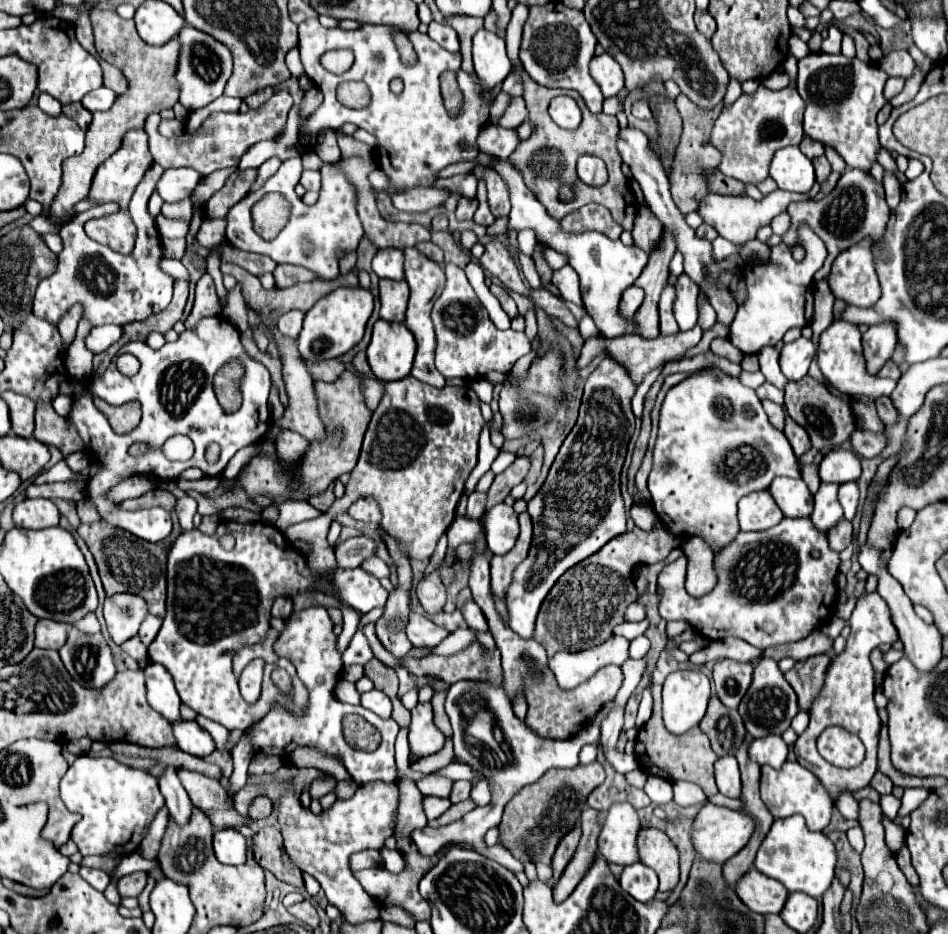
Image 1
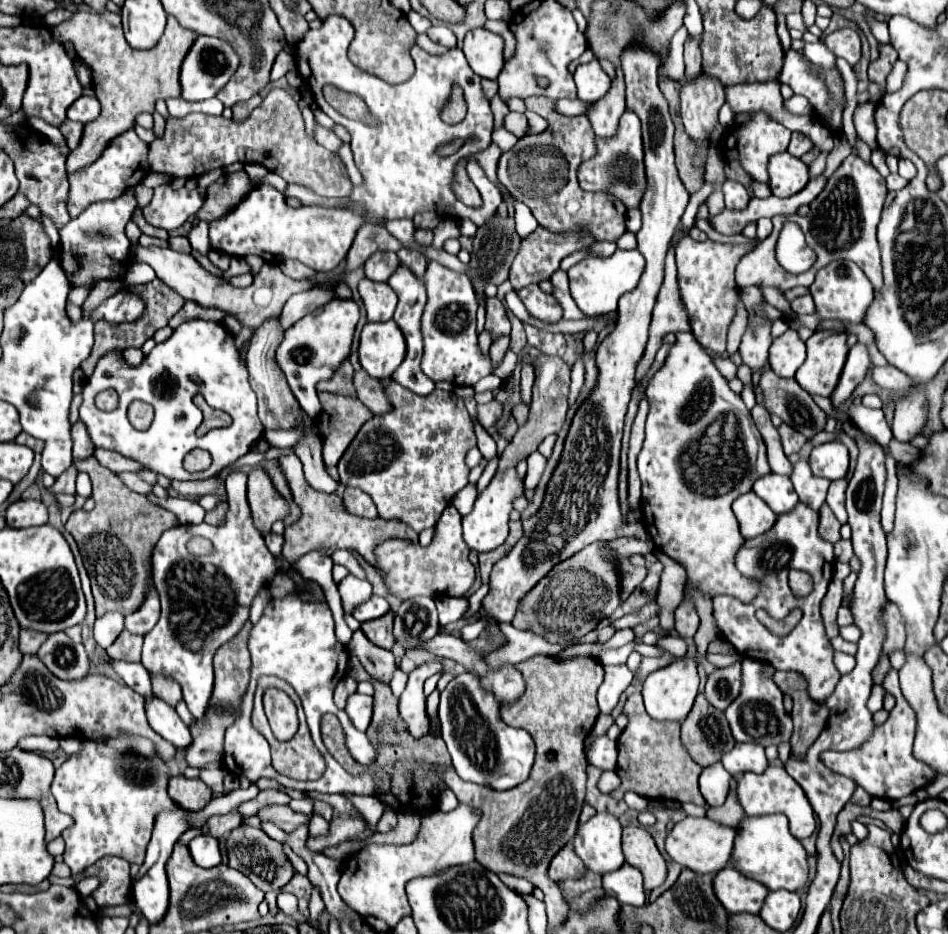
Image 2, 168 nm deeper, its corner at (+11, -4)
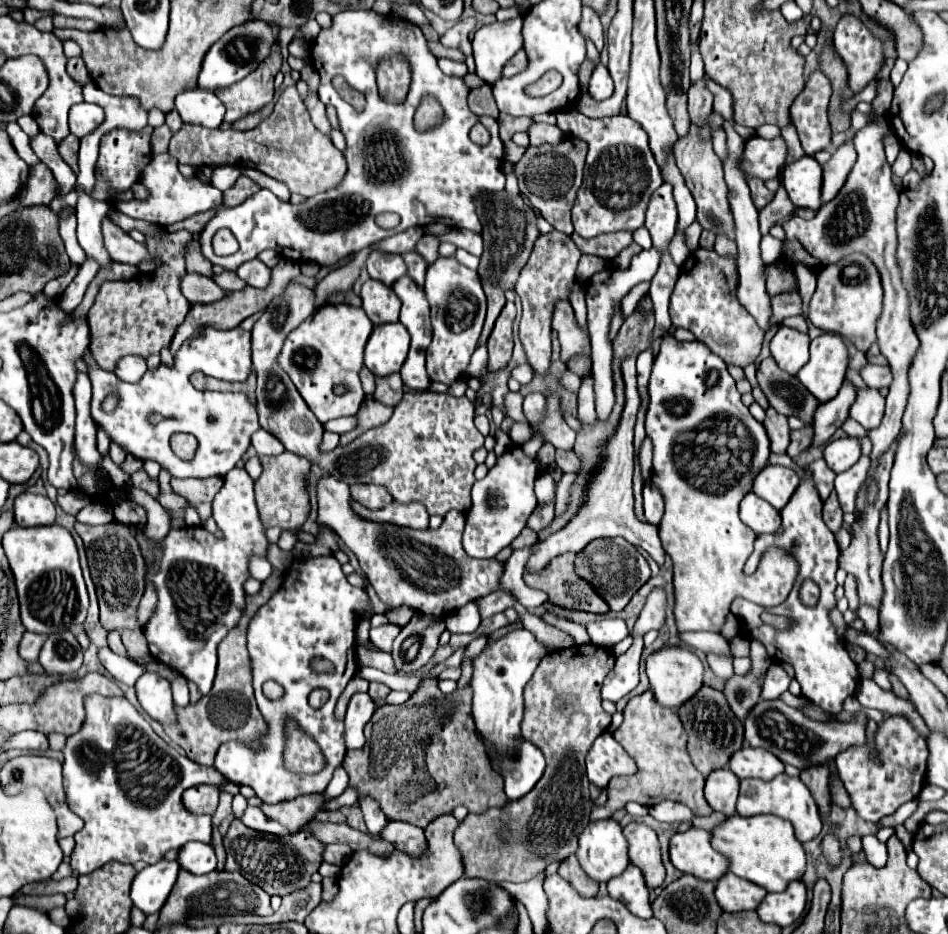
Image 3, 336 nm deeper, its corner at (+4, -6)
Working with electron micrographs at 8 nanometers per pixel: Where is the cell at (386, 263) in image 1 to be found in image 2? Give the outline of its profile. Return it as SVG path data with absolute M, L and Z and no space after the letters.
M376 252L364 262L366 278L376 282L388 282L394 270L400 266L400 260L394 252Z

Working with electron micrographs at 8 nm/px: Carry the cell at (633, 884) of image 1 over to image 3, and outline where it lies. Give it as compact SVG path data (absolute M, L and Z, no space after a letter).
M629 864L621 876L611 878L607 882L607 890L609 896L623 902L631 914L639 918L651 918L649 890L645 886L643 874L633 864Z

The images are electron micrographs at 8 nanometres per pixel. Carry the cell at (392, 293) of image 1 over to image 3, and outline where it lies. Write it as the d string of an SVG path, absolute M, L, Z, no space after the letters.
M367 280L361 288L361 300L365 314L375 326L385 322L397 322L401 302L393 288L379 284L375 280Z

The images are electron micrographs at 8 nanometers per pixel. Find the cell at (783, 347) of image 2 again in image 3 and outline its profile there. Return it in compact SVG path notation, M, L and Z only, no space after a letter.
M781 324L771 340L771 354L781 370L797 374L809 360L809 342L807 334Z

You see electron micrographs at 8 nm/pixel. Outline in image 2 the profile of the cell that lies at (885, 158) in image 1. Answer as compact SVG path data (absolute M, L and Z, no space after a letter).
M870 102L866 104L860 104L854 112L854 126L856 126L856 132L860 136L860 140L864 140L870 150L876 150L876 124L874 124L874 108Z

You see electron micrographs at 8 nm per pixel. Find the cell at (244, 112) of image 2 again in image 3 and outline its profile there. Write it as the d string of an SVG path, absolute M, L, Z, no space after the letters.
M267 104L265 108L261 108L259 112L255 112L255 114L249 114L249 116L245 116L245 118L241 118L241 120L237 120L237 122L233 122L231 126L235 128L235 130L251 130L251 128L255 128L255 126L259 126L269 114L273 112L273 104Z

